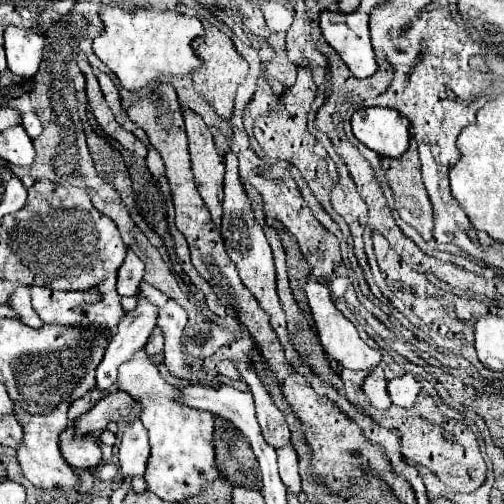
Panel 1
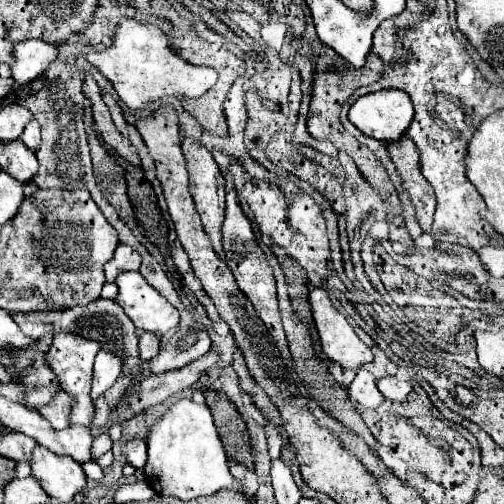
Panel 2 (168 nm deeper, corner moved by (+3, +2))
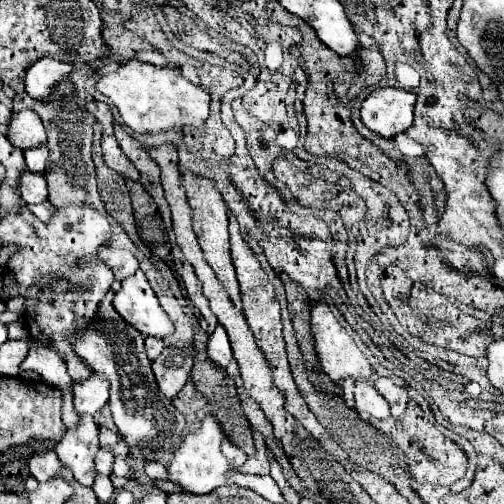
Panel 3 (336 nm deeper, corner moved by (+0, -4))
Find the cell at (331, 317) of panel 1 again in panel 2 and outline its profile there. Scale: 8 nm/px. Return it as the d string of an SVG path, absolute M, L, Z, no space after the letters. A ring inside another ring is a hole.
M310 286L310 308L320 334L322 352L342 368L360 368L374 360L372 350L356 336L348 320L332 306L324 288Z

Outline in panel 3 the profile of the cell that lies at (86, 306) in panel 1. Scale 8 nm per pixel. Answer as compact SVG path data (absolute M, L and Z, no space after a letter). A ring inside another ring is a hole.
M83 416L79 426L67 430L65 438L55 446L59 460L73 472L75 480L83 486L93 486L97 470L95 470L95 454L99 450L99 428L91 416Z

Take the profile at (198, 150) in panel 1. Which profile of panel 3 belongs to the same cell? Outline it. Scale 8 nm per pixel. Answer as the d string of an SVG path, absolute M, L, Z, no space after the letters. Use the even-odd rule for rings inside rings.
M191 172L183 174L183 186L187 192L187 202L191 206L191 220L193 220L193 230L197 234L197 240L201 244L203 256L207 260L207 264L213 268L213 272L217 274L219 282L223 284L223 288L227 290L231 302L235 304L235 308L241 312L241 294L239 294L239 284L235 278L235 268L231 262L231 252L229 252L229 232L227 232L227 206L219 194L219 190L215 188L215 184L207 178L199 178Z

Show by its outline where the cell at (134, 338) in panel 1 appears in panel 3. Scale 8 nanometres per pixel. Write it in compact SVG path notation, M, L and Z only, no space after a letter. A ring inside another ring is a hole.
M93 374L83 384L73 386L73 408L79 416L93 416L101 410L109 400L109 382L97 374Z

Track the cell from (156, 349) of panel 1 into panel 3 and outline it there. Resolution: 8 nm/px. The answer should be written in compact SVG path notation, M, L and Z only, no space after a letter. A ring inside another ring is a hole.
M145 338L145 350L147 350L147 356L149 356L149 360L155 360L159 354L161 354L161 350L163 350L163 340L159 340L159 338Z

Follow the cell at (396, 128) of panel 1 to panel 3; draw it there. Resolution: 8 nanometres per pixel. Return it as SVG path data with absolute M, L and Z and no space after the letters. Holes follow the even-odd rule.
M377 88L363 100L361 120L369 130L393 138L413 124L413 106L413 92L401 88Z

